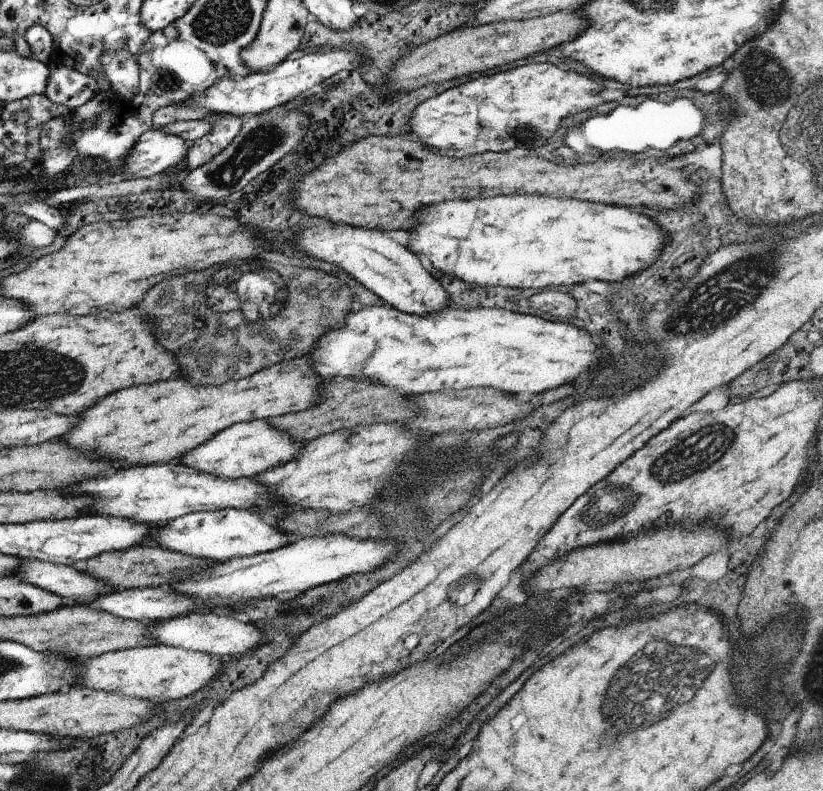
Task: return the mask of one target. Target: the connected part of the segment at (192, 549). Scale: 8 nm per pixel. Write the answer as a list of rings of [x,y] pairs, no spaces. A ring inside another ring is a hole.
[[[225,508],[187,514],[168,524],[157,526],[156,530],[152,530],[152,538],[146,544],[156,544],[160,548],[188,554],[194,558],[227,561],[272,552],[288,546],[289,541],[291,538],[283,529],[266,524],[260,515],[247,510]]]

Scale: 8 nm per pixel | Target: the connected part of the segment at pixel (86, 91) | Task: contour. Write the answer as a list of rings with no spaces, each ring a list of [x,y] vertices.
[[[54,63],[48,67],[50,74],[43,93],[54,104],[62,104],[74,110],[100,94],[100,86],[91,75]]]

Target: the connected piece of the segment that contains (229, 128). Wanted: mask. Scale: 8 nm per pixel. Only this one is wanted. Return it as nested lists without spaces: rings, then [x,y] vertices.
[[[217,115],[211,120],[212,132],[190,144],[186,154],[186,166],[190,171],[204,166],[214,156],[218,156],[242,128],[242,117],[237,115]]]

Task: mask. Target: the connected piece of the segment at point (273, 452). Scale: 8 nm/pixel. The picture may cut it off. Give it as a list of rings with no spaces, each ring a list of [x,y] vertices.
[[[256,419],[233,424],[230,428],[224,429],[213,436],[212,440],[188,451],[180,463],[222,478],[232,480],[254,478],[260,476],[262,472],[268,472],[270,468],[276,468],[278,464],[288,464],[290,460],[296,460],[296,456],[300,456],[302,444],[304,442],[292,440],[288,432],[282,432],[272,424],[268,424],[268,420]]]

